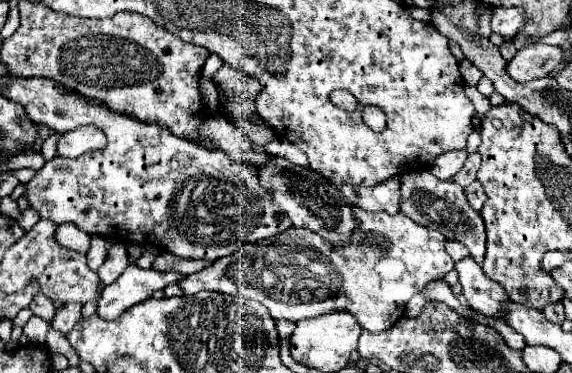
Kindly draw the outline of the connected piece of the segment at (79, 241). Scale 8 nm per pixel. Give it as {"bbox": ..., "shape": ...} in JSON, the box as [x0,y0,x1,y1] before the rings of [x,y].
{"bbox":[56,223,90,253],"shape":[[[62,223],[62,225],[58,225],[56,241],[60,245],[64,245],[64,247],[72,247],[72,249],[78,249],[82,253],[86,253],[88,247],[90,247],[90,237],[82,235],[82,231],[74,223]]]}

